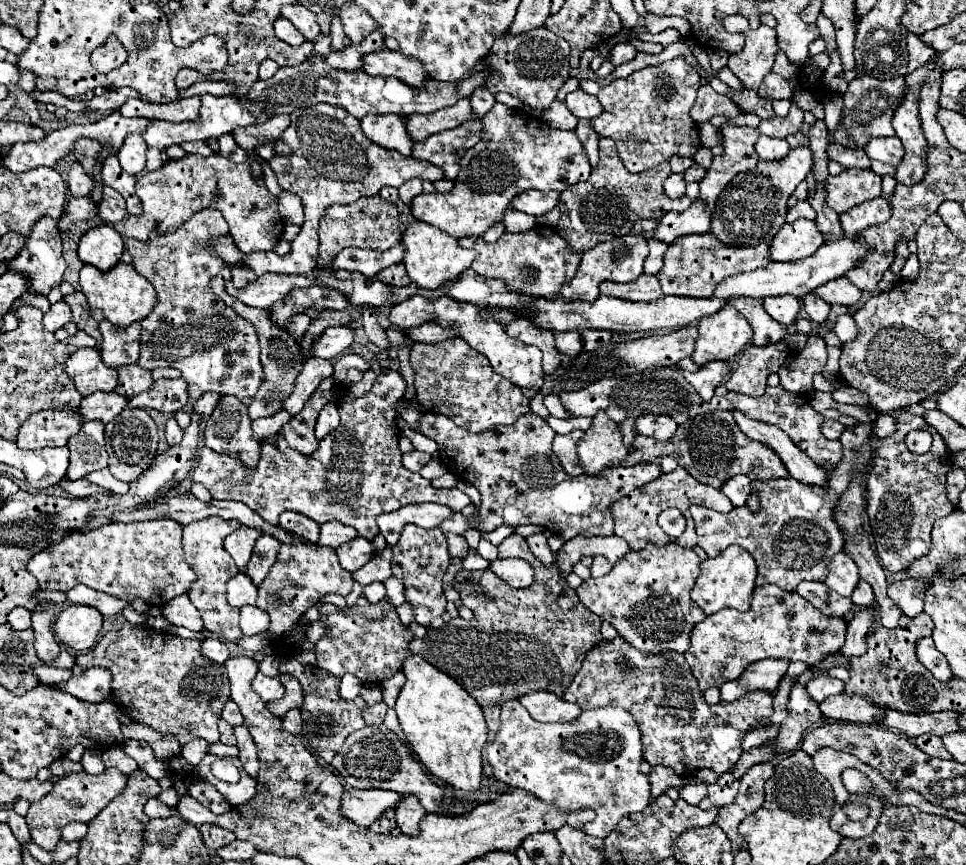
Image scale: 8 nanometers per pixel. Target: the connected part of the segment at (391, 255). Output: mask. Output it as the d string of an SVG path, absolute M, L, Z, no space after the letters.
M397 243L391 251L363 251L363 249L343 249L329 271L347 269L347 271L361 271L367 277L375 277L385 267L391 267L403 259L403 245Z

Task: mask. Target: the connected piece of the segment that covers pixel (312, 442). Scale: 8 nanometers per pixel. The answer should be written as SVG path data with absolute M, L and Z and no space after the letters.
M335 383L329 393L315 391L307 399L303 411L281 427L281 435L287 439L289 447L295 449L295 451L299 451L301 455L311 455L317 449L317 443L319 443L315 439L315 423L317 423L319 411L327 403L337 403L337 401L341 403L345 393L349 393L347 383Z

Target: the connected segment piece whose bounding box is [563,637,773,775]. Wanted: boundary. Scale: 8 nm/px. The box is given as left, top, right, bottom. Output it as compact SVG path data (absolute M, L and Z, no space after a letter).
M621 637L601 641L597 649L591 649L563 699L577 703L583 711L605 705L623 707L637 719L643 759L653 767L671 767L677 775L703 767L723 775L739 761L745 733L757 725L769 727L773 713L773 697L767 691L747 693L733 703L725 703L725 707L707 705L683 655L673 651L663 655L639 653Z

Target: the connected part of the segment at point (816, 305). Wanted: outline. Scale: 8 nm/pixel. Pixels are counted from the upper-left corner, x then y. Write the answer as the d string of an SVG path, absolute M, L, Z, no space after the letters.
M805 295L803 297L803 309L807 313L807 317L813 321L813 323L825 323L827 315L829 315L829 303L825 303L823 299L819 299L817 295Z

